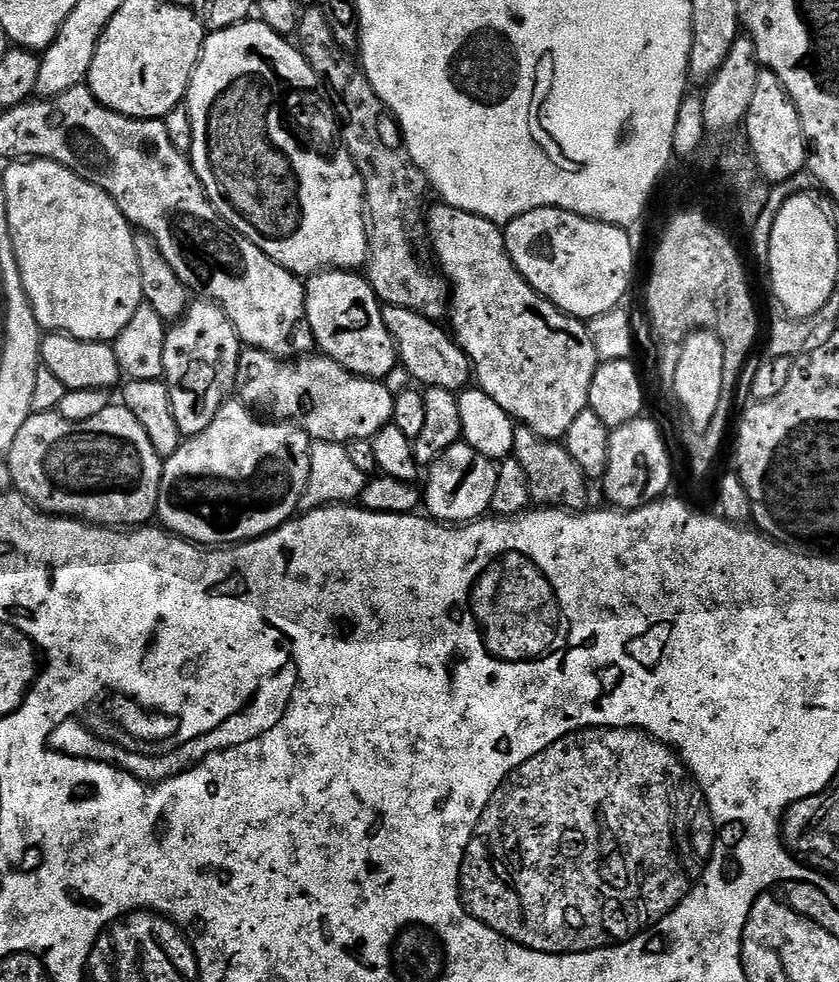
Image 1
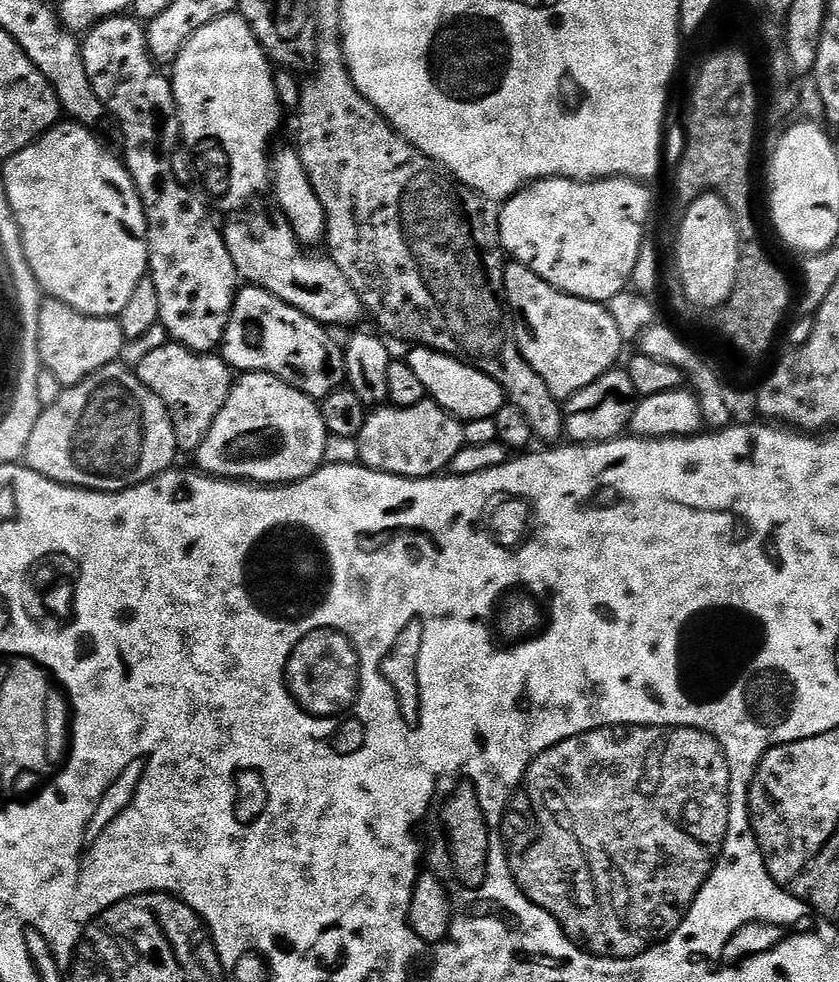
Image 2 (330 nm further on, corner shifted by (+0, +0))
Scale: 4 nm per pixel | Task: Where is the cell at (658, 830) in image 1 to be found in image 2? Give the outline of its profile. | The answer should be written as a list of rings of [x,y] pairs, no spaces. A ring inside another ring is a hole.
[[[634,724],[631,726],[609,726],[606,728],[595,728],[592,732],[584,732],[580,736],[574,738],[566,738],[562,742],[558,742],[550,750],[546,750],[541,756],[536,756],[534,762],[526,770],[524,775],[524,783],[520,785],[518,791],[513,795],[511,805],[504,814],[504,847],[508,850],[508,865],[512,871],[516,884],[526,893],[531,900],[538,906],[542,906],[550,915],[557,920],[562,926],[562,930],[568,937],[583,948],[584,951],[590,953],[591,956],[604,956],[607,960],[628,960],[631,956],[640,956],[643,952],[648,951],[654,944],[659,944],[661,940],[667,940],[674,934],[674,930],[678,930],[678,926],[684,921],[684,916],[688,913],[696,895],[700,892],[701,886],[708,880],[709,874],[712,872],[713,866],[716,865],[720,858],[720,852],[724,849],[724,839],[726,838],[727,823],[722,819],[728,814],[728,791],[730,790],[730,782],[732,775],[730,774],[730,766],[728,759],[722,747],[717,740],[708,732],[701,732],[699,728],[658,728],[655,726],[645,726],[643,724]]]

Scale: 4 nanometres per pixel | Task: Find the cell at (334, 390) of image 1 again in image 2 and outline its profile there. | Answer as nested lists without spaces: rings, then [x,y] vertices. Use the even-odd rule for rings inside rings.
[[[244,286],[236,293],[236,304],[232,307],[230,322],[222,345],[222,355],[228,367],[237,373],[269,372],[279,380],[285,380],[302,394],[317,402],[329,396],[334,389],[345,383],[344,349],[334,346],[333,333],[325,325],[311,320],[302,310],[294,310],[274,294],[255,286]]]

